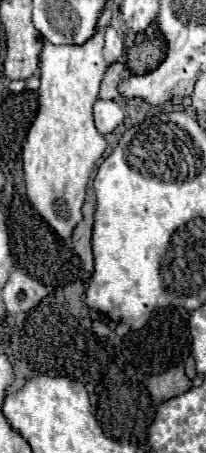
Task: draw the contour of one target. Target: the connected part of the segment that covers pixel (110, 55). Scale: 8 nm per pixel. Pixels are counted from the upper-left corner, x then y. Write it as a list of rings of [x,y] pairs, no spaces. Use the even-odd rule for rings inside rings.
[[[114,26],[106,28],[106,42],[104,42],[104,60],[106,64],[116,62],[124,54],[124,40]]]

